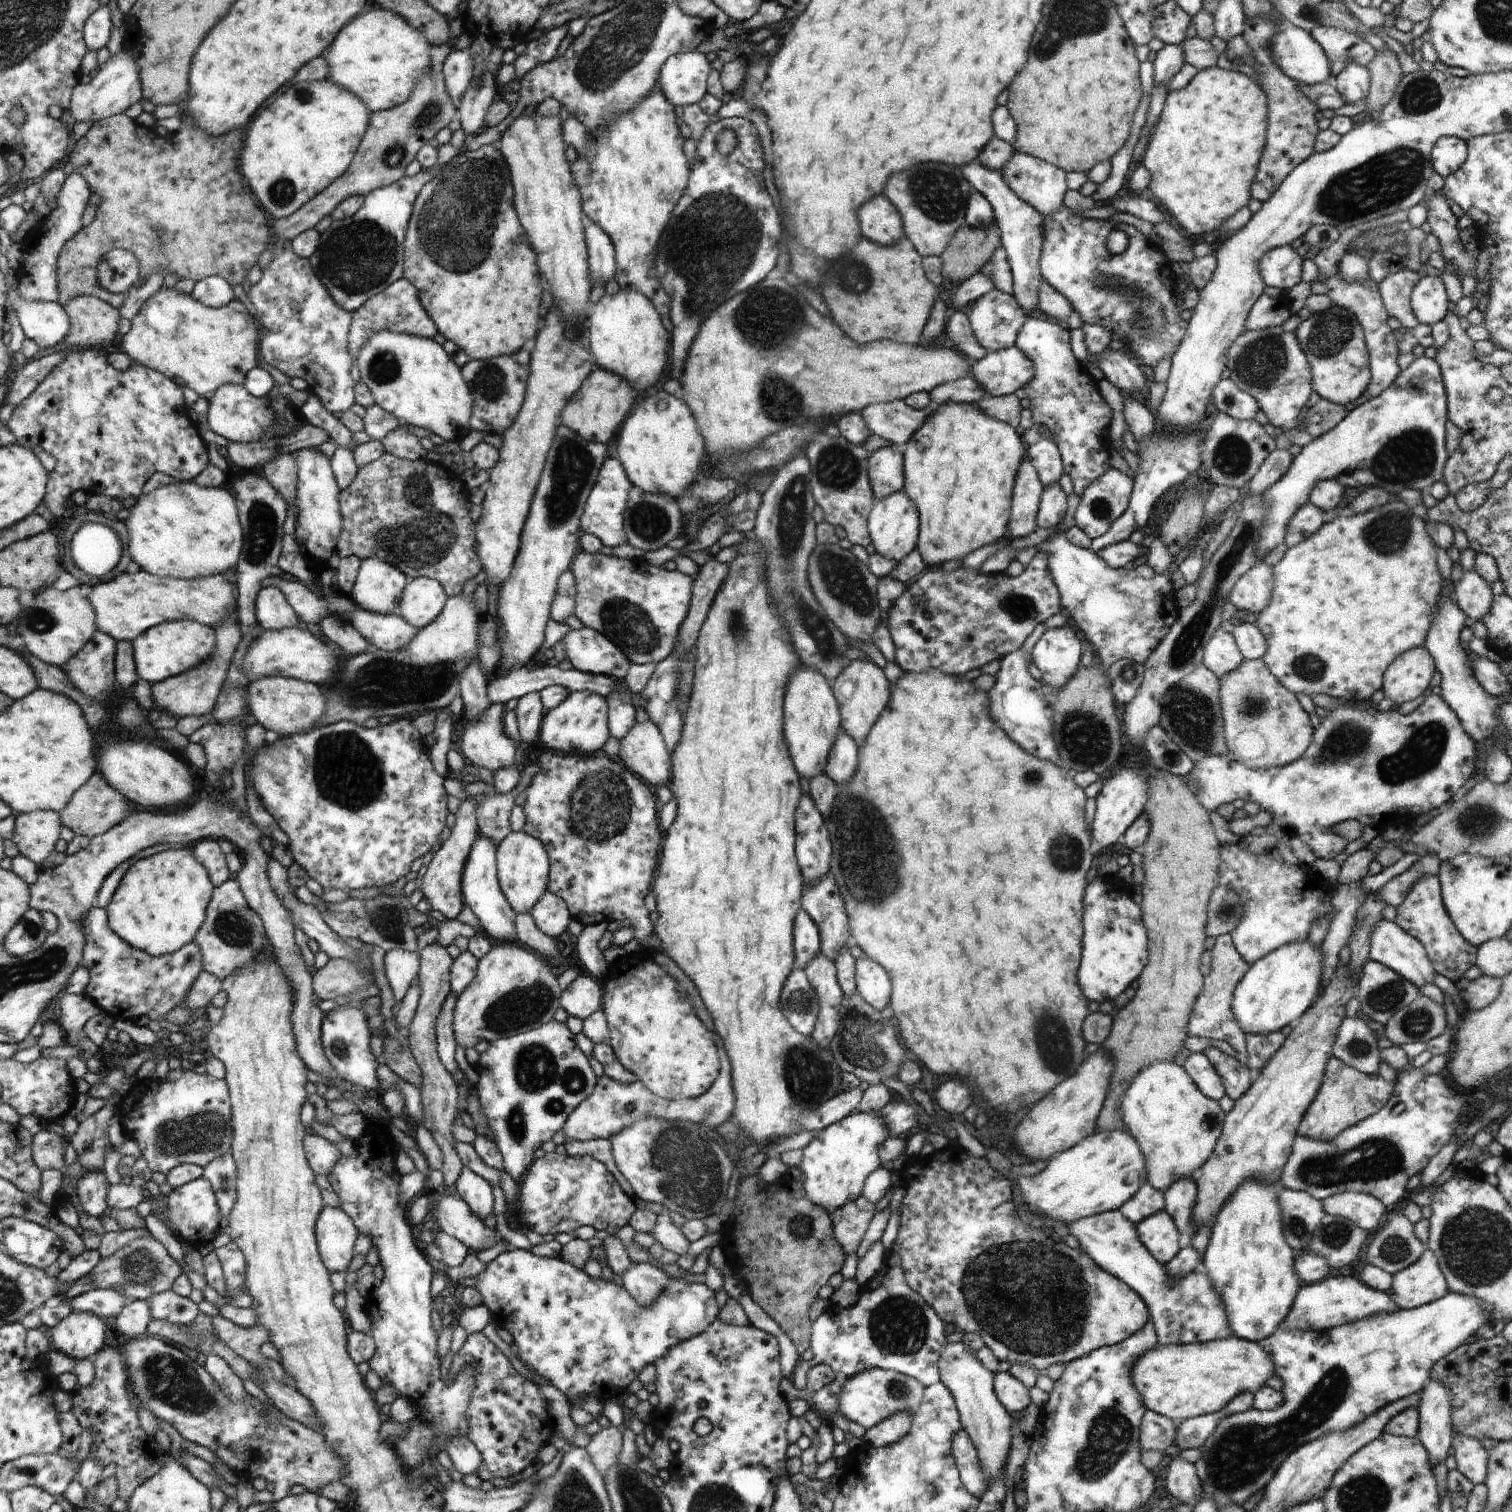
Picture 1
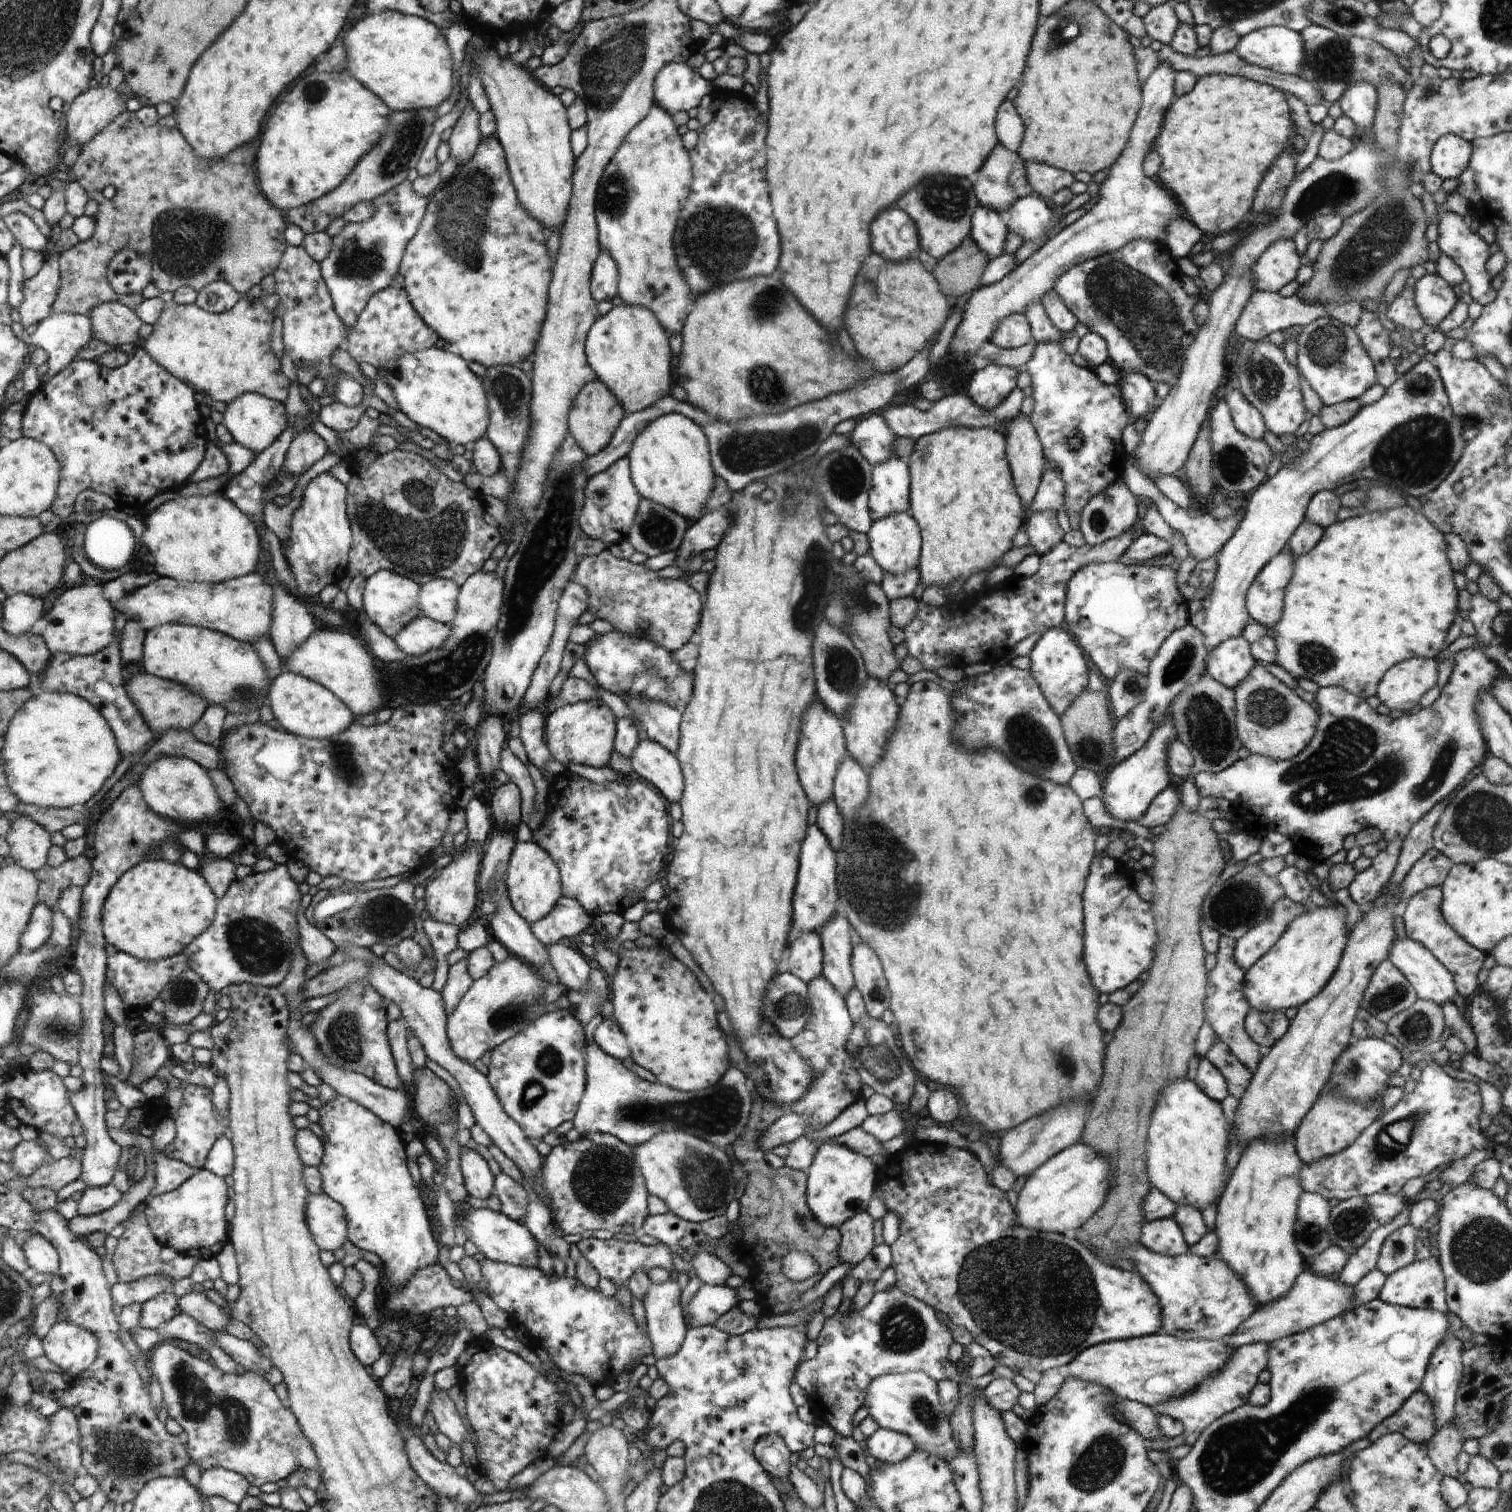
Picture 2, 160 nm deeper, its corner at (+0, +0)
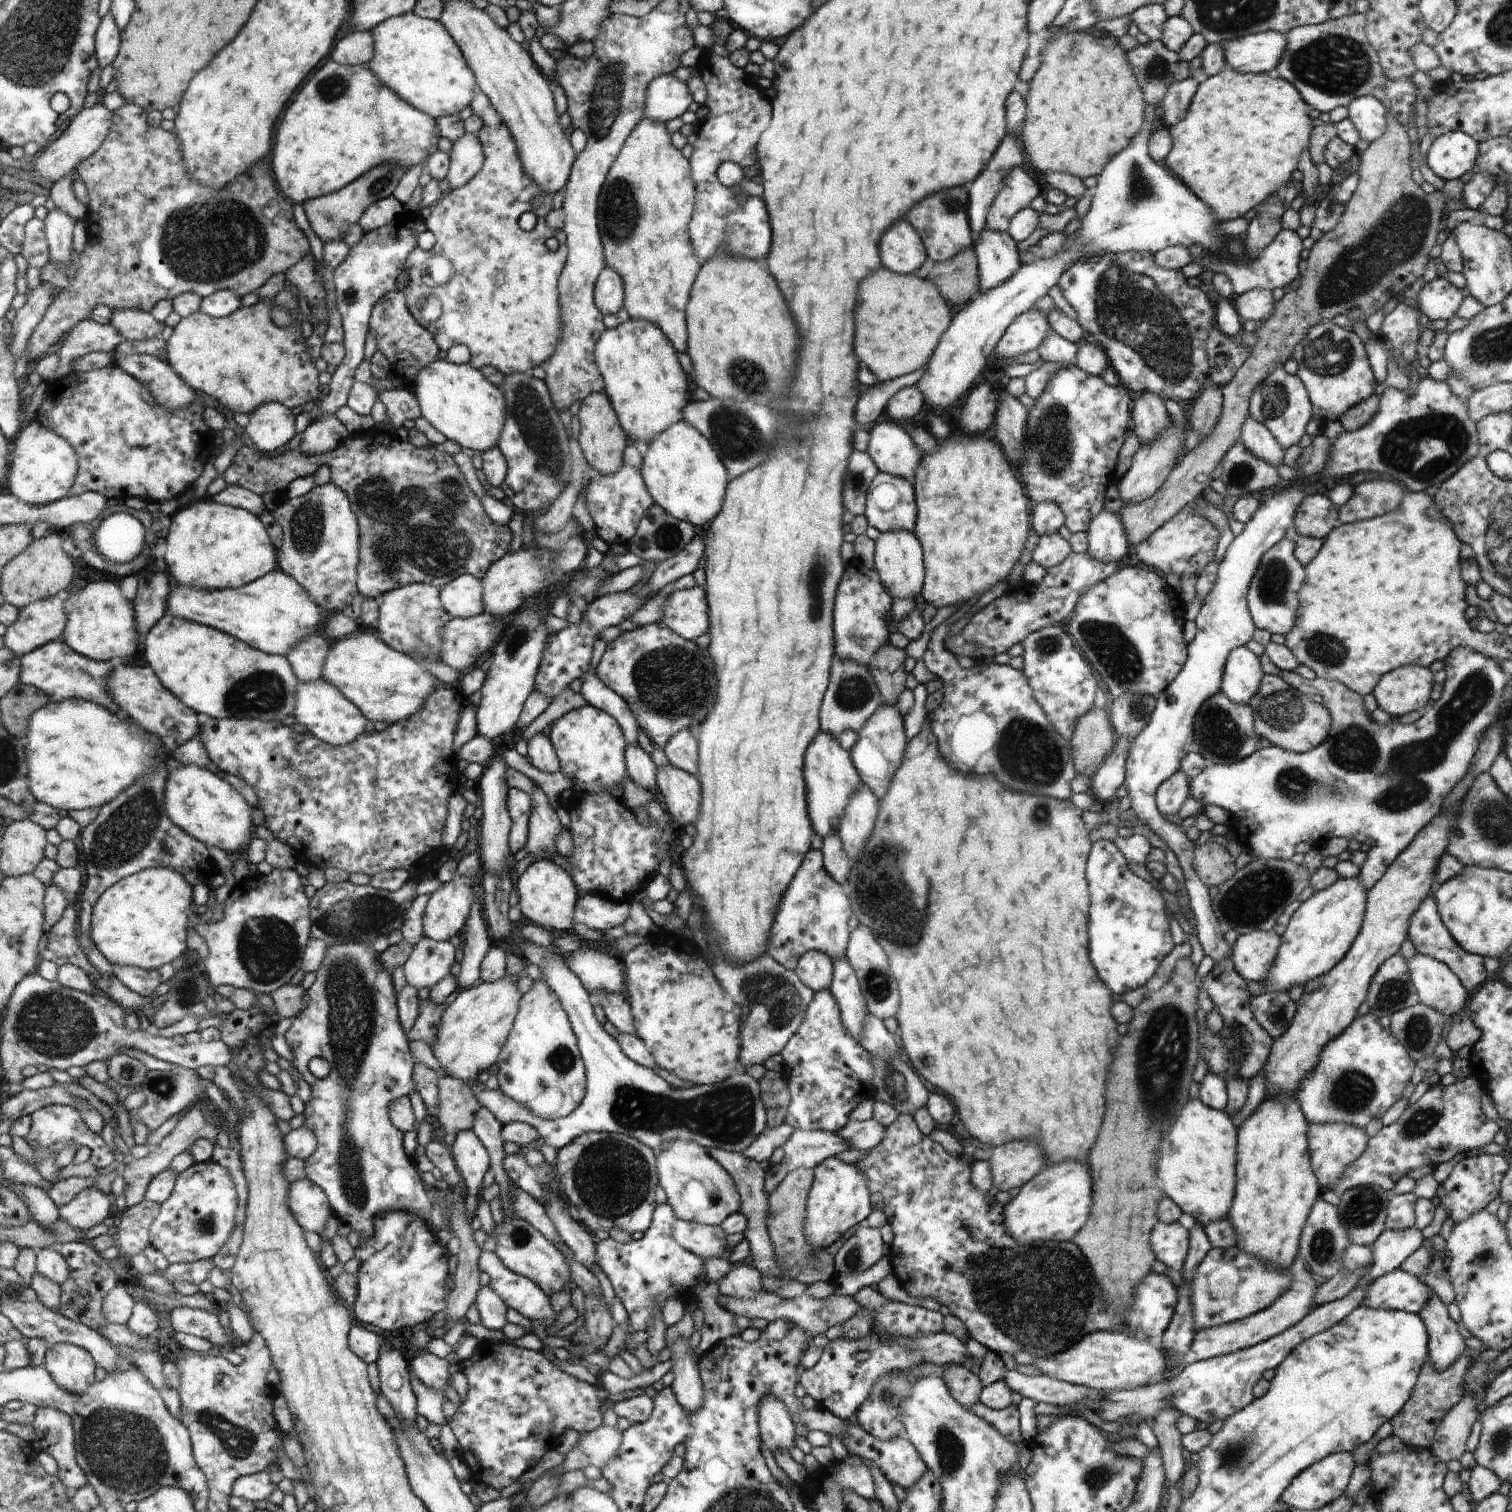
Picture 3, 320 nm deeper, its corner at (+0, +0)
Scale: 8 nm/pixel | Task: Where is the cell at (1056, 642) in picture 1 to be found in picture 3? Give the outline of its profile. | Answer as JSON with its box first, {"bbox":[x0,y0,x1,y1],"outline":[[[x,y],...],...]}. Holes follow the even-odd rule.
{"bbox":[1021,627,1098,741],"outline":[[[1058,627],[1038,630],[1030,634],[1021,644],[1024,648],[1024,654],[1022,654],[1024,666],[1021,672],[1028,678],[1034,697],[1038,705],[1045,710],[1050,724],[1062,737],[1070,741],[1077,721],[1094,707],[1094,694],[1098,688],[1098,682],[1092,668],[1082,660],[1080,652],[1072,644],[1072,638],[1062,630],[1058,630]]]}

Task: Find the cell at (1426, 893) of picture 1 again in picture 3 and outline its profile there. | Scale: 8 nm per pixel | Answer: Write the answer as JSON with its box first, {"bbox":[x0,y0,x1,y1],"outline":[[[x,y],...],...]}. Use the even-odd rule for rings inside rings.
{"bbox":[1407,891,1490,992],"outline":[[[1433,891],[1428,898],[1422,900],[1422,904],[1416,908],[1416,912],[1410,916],[1408,922],[1407,938],[1412,942],[1417,953],[1430,956],[1438,962],[1446,964],[1455,976],[1458,976],[1460,983],[1467,992],[1474,992],[1478,986],[1485,984],[1489,980],[1490,974],[1485,968],[1485,958],[1476,954],[1466,952],[1462,946],[1459,946],[1442,923],[1438,908],[1436,908],[1435,892]]]}

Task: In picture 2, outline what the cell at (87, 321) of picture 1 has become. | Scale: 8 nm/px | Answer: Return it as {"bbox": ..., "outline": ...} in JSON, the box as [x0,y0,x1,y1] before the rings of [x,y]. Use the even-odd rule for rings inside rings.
{"bbox":[90,303,144,347],"outline":[[[106,303],[96,307],[90,316],[94,321],[95,339],[118,347],[126,344],[140,346],[144,341],[140,337],[144,320],[124,303]]]}

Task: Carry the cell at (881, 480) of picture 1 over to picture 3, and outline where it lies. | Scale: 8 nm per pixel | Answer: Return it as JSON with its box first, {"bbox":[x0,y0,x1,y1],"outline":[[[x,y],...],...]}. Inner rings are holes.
{"bbox":[864,471,917,533],"outline":[[[879,471],[869,489],[868,507],[865,509],[864,516],[867,524],[880,532],[906,530],[906,532],[914,533],[914,528],[917,527],[917,496],[913,483],[902,476]]]}

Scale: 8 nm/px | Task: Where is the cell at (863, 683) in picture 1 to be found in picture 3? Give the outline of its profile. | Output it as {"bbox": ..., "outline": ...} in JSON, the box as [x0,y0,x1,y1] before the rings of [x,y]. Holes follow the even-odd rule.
{"bbox":[849,704,909,802],"outline":[[[888,704],[878,706],[876,712],[866,720],[864,728],[858,734],[860,745],[849,751],[850,756],[854,758],[853,764],[857,768],[858,776],[861,776],[861,782],[874,792],[879,802],[884,798],[884,794],[888,792],[894,772],[901,768],[905,749],[909,747],[909,744],[906,744],[906,736],[904,736],[902,716],[900,718],[898,716],[900,714],[892,704],[890,706]]]}

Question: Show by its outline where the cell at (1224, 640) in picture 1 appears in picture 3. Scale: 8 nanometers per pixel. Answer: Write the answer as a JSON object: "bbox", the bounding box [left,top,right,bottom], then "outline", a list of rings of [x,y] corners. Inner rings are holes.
{"bbox":[1221,645,1264,704],"outline":[[[1247,645],[1234,648],[1224,664],[1221,692],[1237,704],[1246,704],[1258,692],[1264,676],[1261,662]]]}

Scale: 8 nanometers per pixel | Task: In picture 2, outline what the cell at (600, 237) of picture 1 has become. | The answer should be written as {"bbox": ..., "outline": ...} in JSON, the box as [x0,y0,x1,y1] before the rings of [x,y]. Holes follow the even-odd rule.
{"bbox":[591,248,620,302],"outline":[[[601,248],[601,254],[594,266],[594,275],[591,279],[592,295],[599,302],[611,302],[612,298],[620,295],[618,287],[620,287],[620,272],[617,263]]]}

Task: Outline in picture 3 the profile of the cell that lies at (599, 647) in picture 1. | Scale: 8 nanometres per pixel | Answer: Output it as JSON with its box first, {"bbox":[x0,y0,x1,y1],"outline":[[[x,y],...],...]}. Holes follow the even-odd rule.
{"bbox":[595,624,718,749],"outline":[[[647,624],[622,632],[607,644],[595,674],[626,702],[639,728],[660,749],[684,728],[694,733],[716,704],[718,680],[708,649],[684,640],[666,624]]]}

